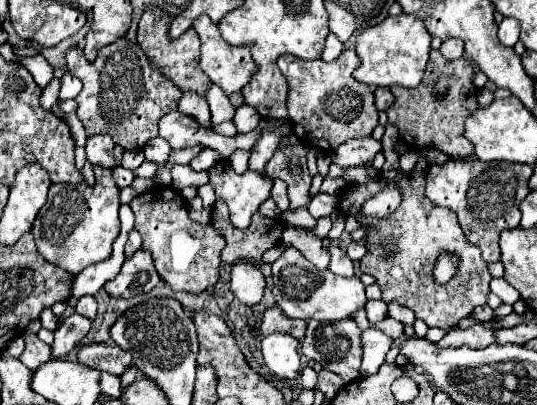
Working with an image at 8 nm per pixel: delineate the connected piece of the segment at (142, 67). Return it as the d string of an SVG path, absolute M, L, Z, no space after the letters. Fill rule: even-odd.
M126 37L100 49L96 61L88 61L80 47L68 49L66 61L68 71L84 83L82 93L76 97L76 115L84 123L88 137L108 133L122 149L142 149L158 135L160 117L178 109L182 91L152 67L138 43L132 43Z

